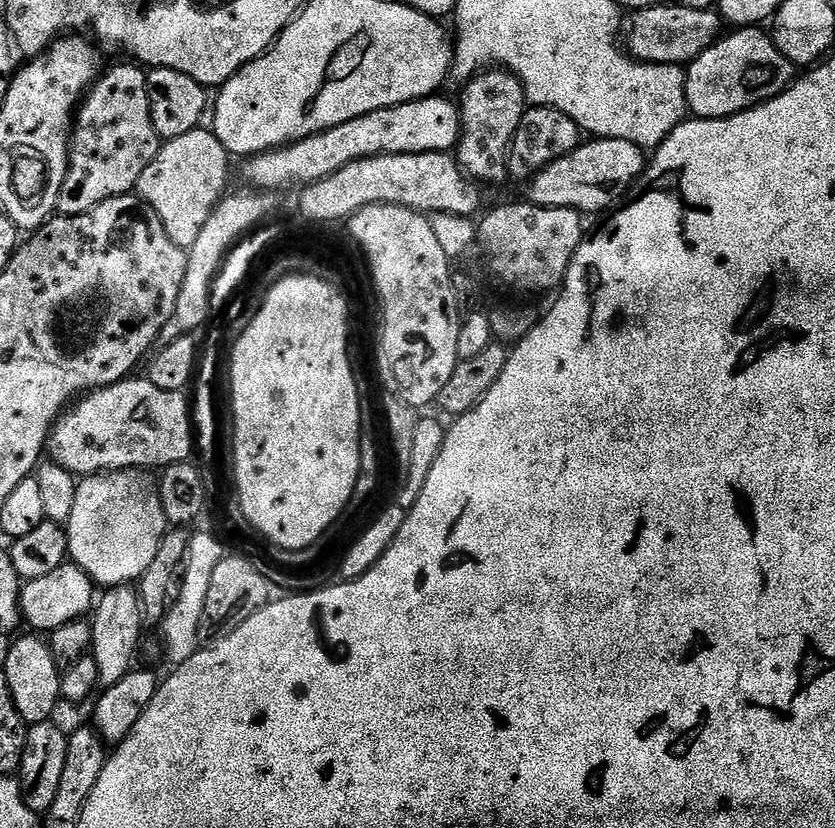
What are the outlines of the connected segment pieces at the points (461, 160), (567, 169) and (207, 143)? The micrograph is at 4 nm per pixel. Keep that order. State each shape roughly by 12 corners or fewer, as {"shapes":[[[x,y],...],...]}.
{"shapes":[[[497,66],[458,99],[465,176],[509,179],[508,151],[526,110],[524,86]],[[592,138],[537,172],[527,199],[607,213],[645,167],[634,142]],[[198,127],[163,141],[135,191],[187,250],[229,191],[230,153]]]}

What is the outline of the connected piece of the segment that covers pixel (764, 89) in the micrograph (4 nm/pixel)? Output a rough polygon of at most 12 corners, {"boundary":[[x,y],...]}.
{"boundary":[[759,27],[687,65],[693,117],[721,120],[787,90],[794,65]]}

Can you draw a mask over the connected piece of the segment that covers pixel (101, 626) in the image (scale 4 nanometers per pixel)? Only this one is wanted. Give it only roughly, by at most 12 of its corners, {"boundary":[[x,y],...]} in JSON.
{"boundary":[[135,587],[95,601],[90,654],[100,688],[133,671],[146,628]]}

